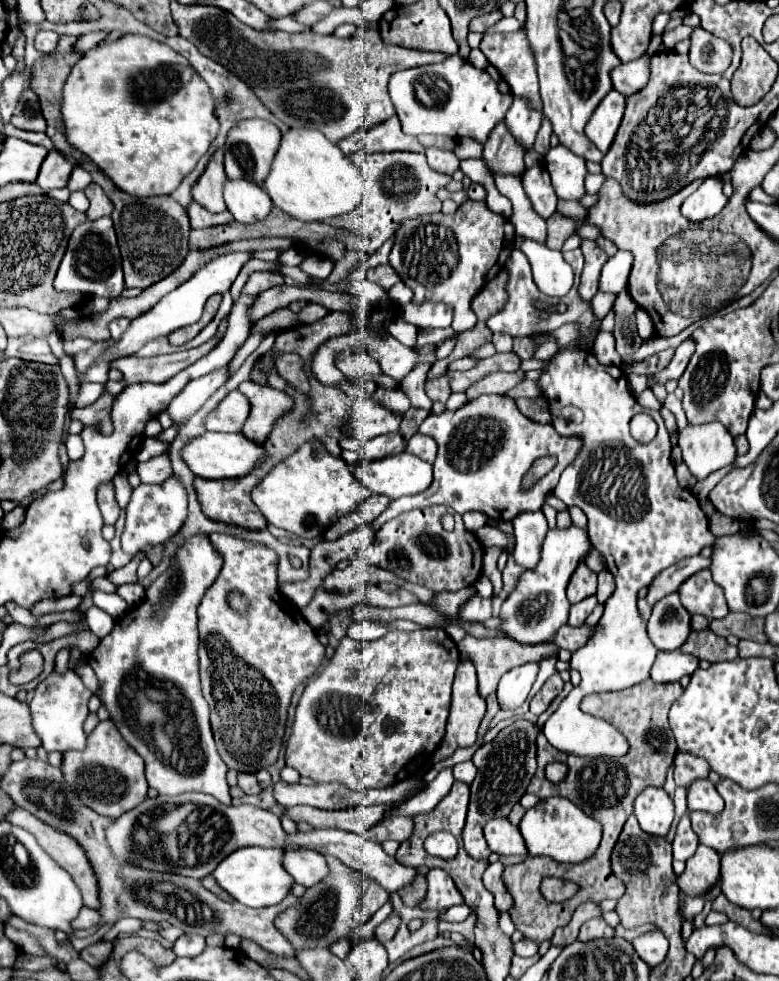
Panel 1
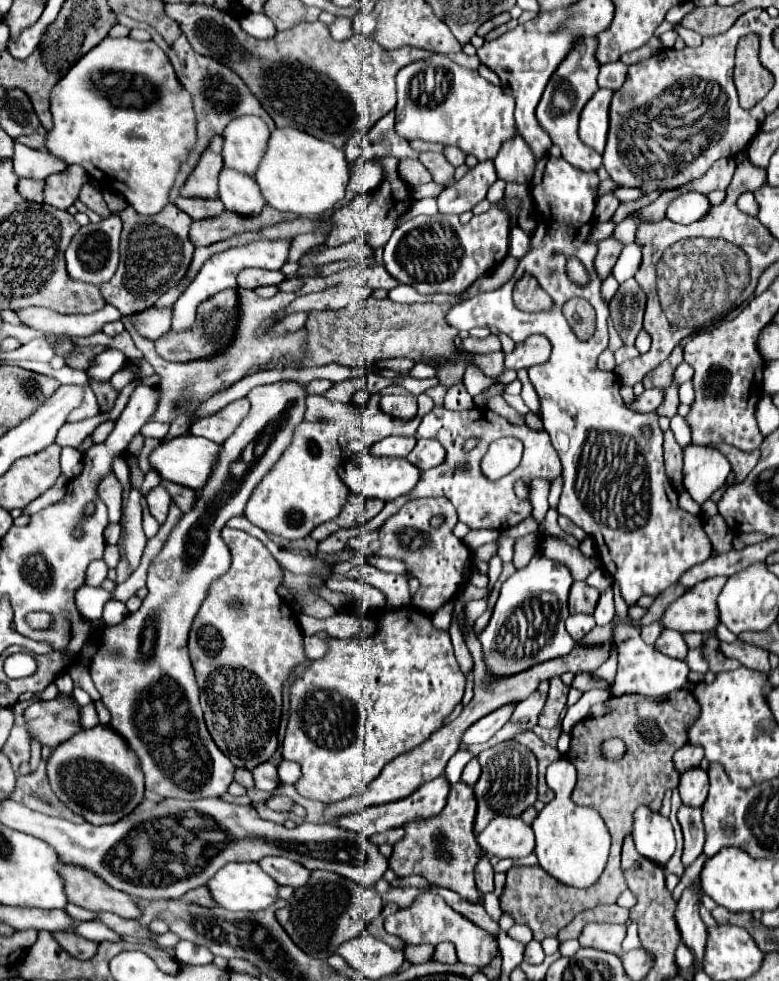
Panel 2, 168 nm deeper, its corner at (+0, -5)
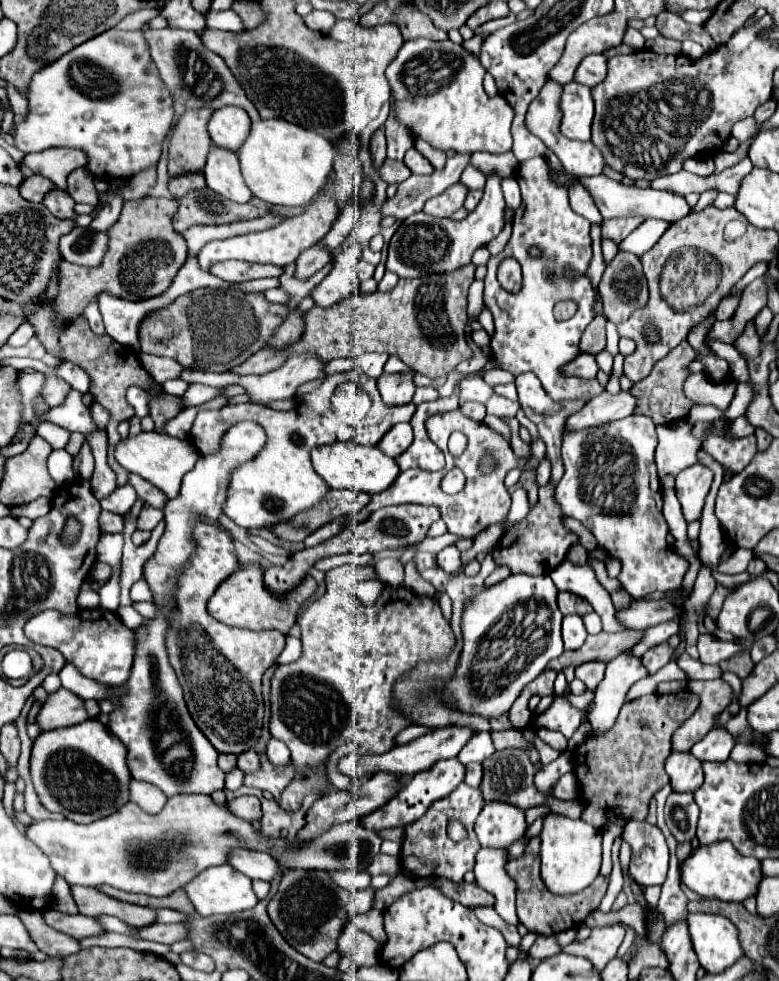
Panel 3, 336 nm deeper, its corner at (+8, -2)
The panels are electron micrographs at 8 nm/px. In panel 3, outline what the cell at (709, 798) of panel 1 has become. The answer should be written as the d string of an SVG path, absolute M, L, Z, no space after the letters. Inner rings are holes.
M671 752L665 760L665 772L675 792L695 792L703 784L701 760L691 752Z

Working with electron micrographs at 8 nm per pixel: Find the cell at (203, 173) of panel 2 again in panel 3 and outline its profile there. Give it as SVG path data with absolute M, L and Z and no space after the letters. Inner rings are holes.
M199 108L187 110L175 124L169 140L169 174L179 176L185 172L203 170L205 158L213 146L207 134L207 122L213 110Z

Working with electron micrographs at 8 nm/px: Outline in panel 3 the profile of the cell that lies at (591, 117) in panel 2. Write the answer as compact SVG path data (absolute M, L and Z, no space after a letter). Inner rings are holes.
M579 82L563 86L561 94L561 134L569 140L589 140L593 120L593 98L591 88Z

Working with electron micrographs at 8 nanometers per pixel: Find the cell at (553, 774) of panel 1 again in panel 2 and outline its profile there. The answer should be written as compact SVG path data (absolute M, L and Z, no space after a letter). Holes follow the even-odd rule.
M565 757L547 767L545 779L549 789L555 793L555 799L539 811L531 825L535 833L535 855L539 865L565 885L591 887L601 877L609 857L611 837L607 833L605 821L595 809L583 809L571 801L569 795L575 787L575 767Z

